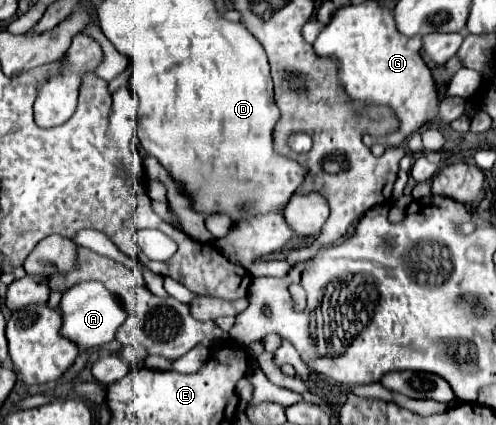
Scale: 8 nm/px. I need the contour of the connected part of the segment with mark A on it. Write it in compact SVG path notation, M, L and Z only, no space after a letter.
M83 281L79 285L73 285L63 293L59 307L63 311L63 337L75 341L85 349L113 341L117 329L125 323L125 309L121 301L117 301L117 297L113 297L109 289L105 289L105 285L101 285L99 281Z

